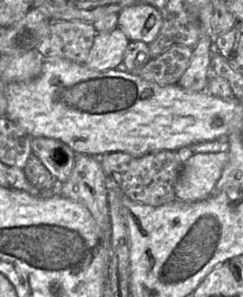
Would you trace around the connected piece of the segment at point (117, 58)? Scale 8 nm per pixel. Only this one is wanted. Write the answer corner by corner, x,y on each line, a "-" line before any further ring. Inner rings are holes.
118,27
110,32
96,33
93,46
84,65
96,71
122,67
129,42

